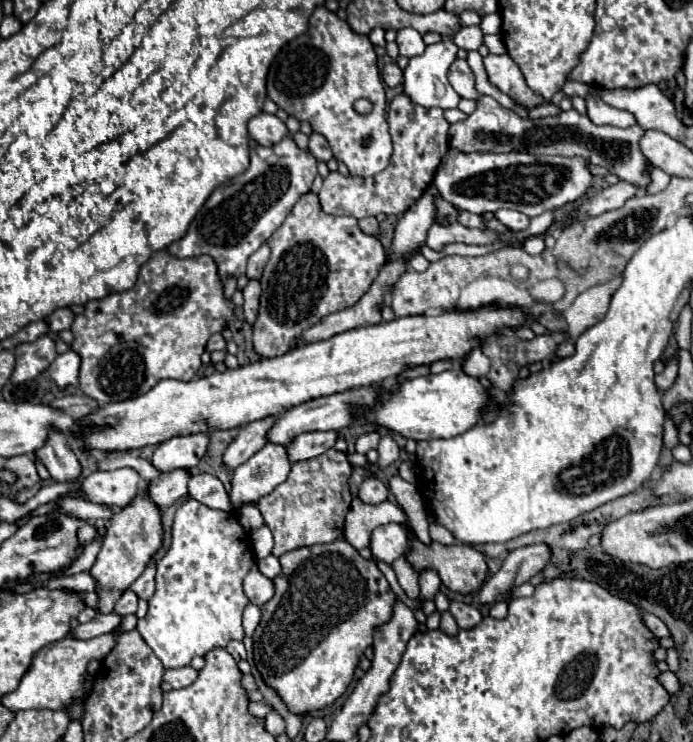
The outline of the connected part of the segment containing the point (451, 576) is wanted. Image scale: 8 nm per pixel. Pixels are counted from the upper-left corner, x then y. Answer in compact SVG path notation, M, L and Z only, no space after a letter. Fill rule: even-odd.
M411 539L407 543L407 553L405 553L405 559L407 563L417 571L427 571L427 569L433 569L437 571L441 583L455 591L455 593L477 593L485 581L485 575L487 575L487 563L485 563L485 555L475 551L471 545L463 545L463 543L453 543L453 545L441 545L437 541L431 541L429 545L425 545L423 541L419 539Z

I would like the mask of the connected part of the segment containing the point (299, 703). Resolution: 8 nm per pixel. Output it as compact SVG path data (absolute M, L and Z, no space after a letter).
M337 539L329 545L301 547L281 555L279 561L283 571L273 579L275 595L261 607L263 615L253 633L255 663L265 683L277 689L293 713L309 713L331 705L347 691L359 659L365 649L373 645L375 629L393 617L397 595L387 585L379 567L373 561L363 559L345 539Z

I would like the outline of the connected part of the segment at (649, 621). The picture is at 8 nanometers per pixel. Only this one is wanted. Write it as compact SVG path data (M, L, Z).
M645 613L645 625L649 625L649 629L651 629L659 639L671 635L669 627L667 627L667 625L657 617L657 615L649 615L649 613Z

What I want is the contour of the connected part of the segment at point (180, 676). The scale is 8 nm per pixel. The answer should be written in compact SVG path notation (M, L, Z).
M191 665L185 667L177 667L177 669L167 669L163 673L163 681L161 681L161 689L163 691L173 691L173 689L183 689L187 685L191 685L197 679L197 671Z

